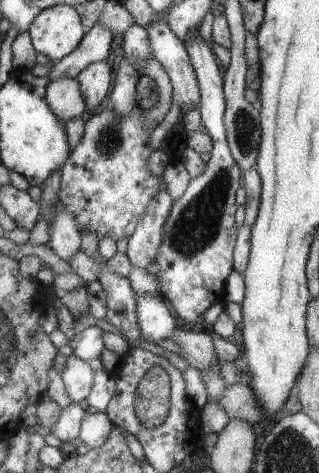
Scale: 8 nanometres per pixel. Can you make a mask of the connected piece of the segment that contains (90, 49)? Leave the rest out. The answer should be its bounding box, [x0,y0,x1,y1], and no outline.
[48,18,115,81]

